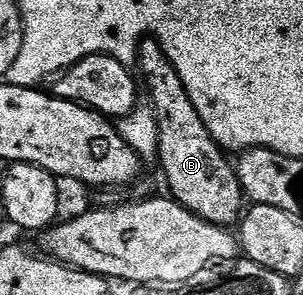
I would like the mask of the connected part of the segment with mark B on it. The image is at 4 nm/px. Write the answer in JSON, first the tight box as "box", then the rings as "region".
{"box":[136,39,247,227],"region":[[[152,39],[142,41],[137,51],[136,72],[145,76],[145,85],[149,88],[149,97],[153,114],[157,117],[157,143],[159,146],[159,166],[165,172],[165,181],[169,184],[168,192],[172,200],[178,201],[187,211],[191,211],[199,219],[212,225],[233,227],[240,222],[243,210],[247,205],[247,198],[241,189],[237,178],[237,171],[232,160],[228,161],[226,150],[207,131],[203,119],[199,119],[199,111],[195,111],[195,103],[191,103],[191,95],[187,95],[187,87],[183,87],[183,79],[179,79],[179,71],[167,59],[161,44]]]}

